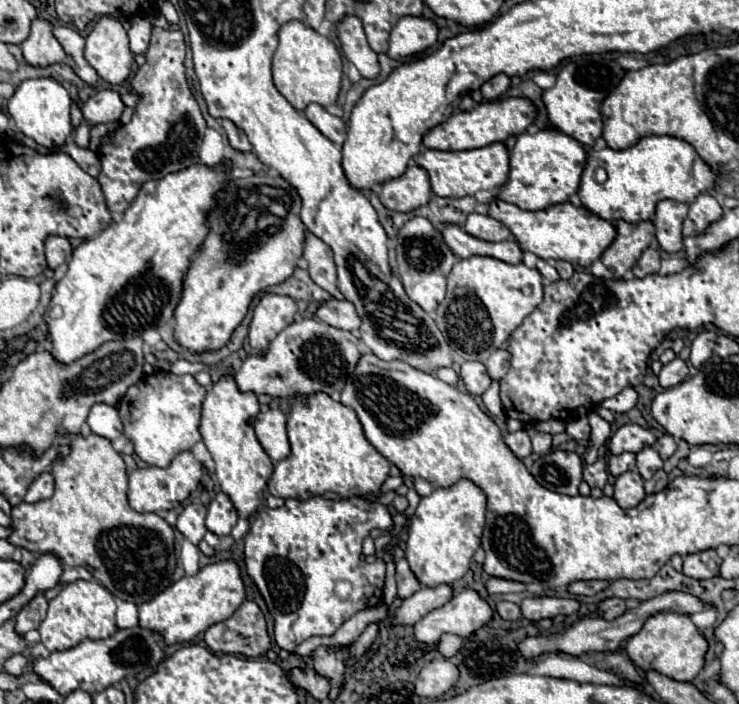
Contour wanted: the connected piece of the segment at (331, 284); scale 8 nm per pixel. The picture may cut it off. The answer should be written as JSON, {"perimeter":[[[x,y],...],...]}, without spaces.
{"perimeter":[[[306,234],[304,256],[308,260],[310,278],[320,288],[330,292],[334,298],[342,300],[344,296],[338,292],[338,286],[336,286],[336,268],[334,268],[334,258],[330,248],[322,240],[318,240],[314,234]]]}

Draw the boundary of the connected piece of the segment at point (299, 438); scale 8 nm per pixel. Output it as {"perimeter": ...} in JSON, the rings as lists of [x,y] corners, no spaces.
{"perimeter":[[[322,392],[308,398],[294,398],[288,416],[288,438],[292,454],[276,464],[274,474],[268,480],[272,496],[284,500],[322,496],[326,492],[334,492],[340,498],[364,496],[380,490],[390,474],[390,462],[366,440],[356,412]]]}

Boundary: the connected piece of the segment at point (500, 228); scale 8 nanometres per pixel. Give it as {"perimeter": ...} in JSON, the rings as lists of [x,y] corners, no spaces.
{"perimeter":[[[472,212],[468,216],[464,230],[468,234],[488,240],[488,242],[502,242],[502,240],[508,240],[508,236],[510,236],[510,230],[500,220],[490,218],[486,214],[476,214],[476,212]]]}

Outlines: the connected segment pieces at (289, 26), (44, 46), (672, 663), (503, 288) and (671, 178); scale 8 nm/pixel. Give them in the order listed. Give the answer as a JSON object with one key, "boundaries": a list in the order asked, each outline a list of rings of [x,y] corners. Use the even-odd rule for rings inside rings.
{"boundaries":[[[[290,20],[278,30],[278,48],[274,52],[272,76],[280,94],[296,108],[302,110],[306,104],[316,102],[324,108],[332,106],[340,92],[342,78],[342,58],[328,36],[318,34],[314,28],[300,20]]],[[[36,18],[32,22],[30,36],[22,42],[20,48],[24,52],[24,60],[32,66],[48,66],[54,62],[64,62],[66,58],[52,32],[52,24],[44,18]]],[[[660,612],[652,618],[648,618],[646,624],[642,626],[642,630],[628,640],[626,652],[628,652],[630,660],[642,670],[656,670],[668,678],[692,682],[706,662],[708,640],[692,624],[688,614]]],[[[470,256],[458,260],[448,274],[448,294],[436,308],[436,326],[448,340],[450,348],[464,360],[486,362],[490,354],[506,344],[522,320],[542,302],[542,274],[526,264],[508,264],[490,256]]],[[[644,136],[634,146],[626,150],[590,150],[588,162],[582,172],[578,196],[582,206],[592,214],[604,220],[624,220],[624,222],[642,222],[652,220],[656,212],[656,204],[664,198],[692,204],[698,194],[712,192],[718,180],[718,172],[710,168],[698,152],[686,140],[678,140],[674,136]],[[602,166],[608,174],[604,184],[596,182],[594,172]]]]}

